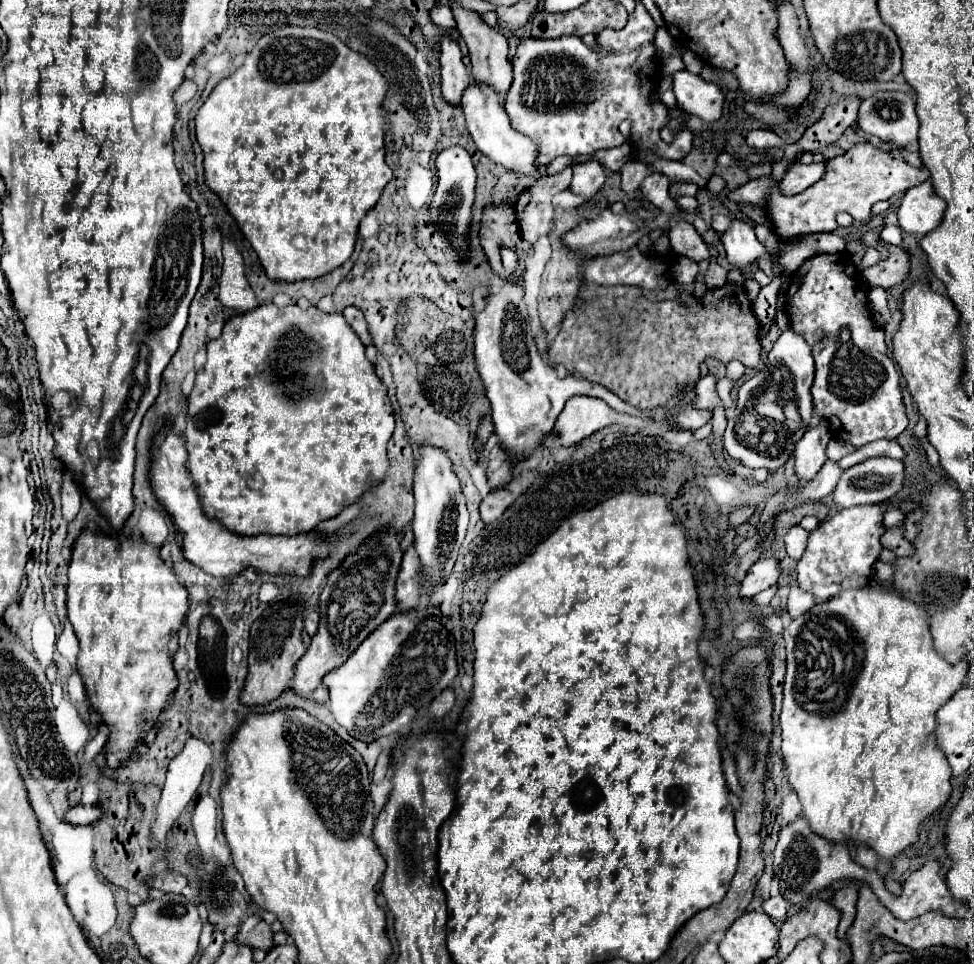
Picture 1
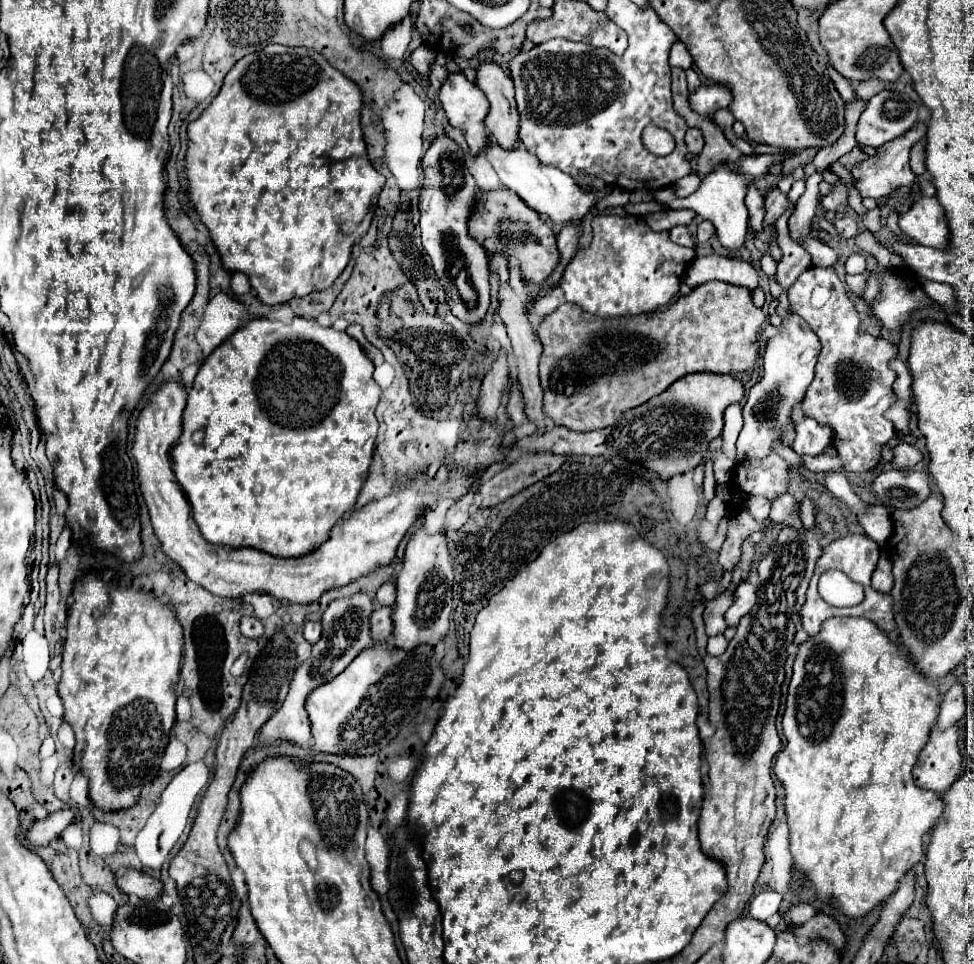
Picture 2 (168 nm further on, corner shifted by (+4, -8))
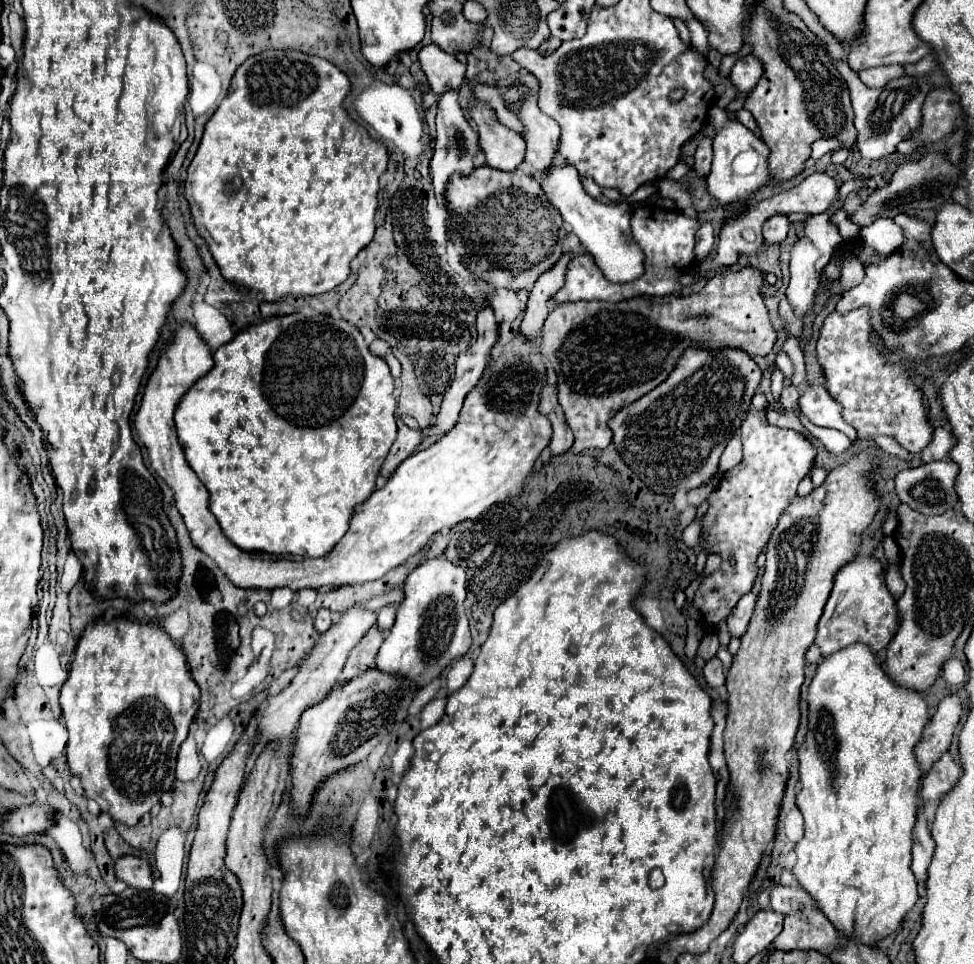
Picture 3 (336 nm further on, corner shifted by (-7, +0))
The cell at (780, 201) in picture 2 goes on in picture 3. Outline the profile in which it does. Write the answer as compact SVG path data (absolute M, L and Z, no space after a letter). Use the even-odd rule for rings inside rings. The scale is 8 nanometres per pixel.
M776 214L772 218L768 218L762 226L762 232L764 232L764 240L768 244L780 244L786 234L788 234L788 218L784 214Z

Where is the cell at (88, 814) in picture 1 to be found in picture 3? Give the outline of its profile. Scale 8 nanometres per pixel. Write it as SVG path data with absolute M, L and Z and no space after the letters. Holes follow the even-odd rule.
M18 806L10 812L4 820L4 832L12 836L26 836L26 834L40 834L54 826L54 820L44 812L42 806Z

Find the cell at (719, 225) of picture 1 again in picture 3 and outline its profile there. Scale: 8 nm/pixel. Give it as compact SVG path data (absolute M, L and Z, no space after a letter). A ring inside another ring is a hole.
M700 222L700 228L696 232L696 262L700 262L704 256L710 254L712 244L714 244L714 224Z

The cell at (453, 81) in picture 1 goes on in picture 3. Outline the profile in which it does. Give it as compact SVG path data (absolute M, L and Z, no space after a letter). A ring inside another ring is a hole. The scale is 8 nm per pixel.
M478 96L470 98L468 114L478 126L486 164L496 170L514 170L524 160L524 138L492 118L494 110Z

